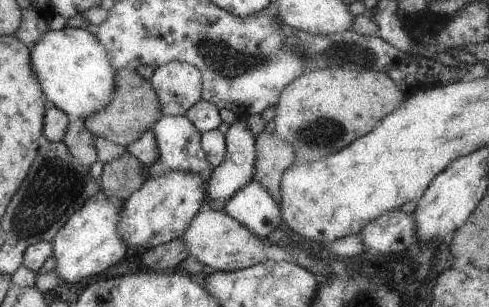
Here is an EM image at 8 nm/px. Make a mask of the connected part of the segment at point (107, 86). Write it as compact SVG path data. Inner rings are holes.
M65 26L59 30L50 29L41 37L37 44L30 48L33 72L39 78L41 90L45 92L51 106L62 110L70 118L89 118L95 112L101 112L111 102L111 96L115 92L115 70L111 66L107 50L96 35L85 29L74 29Z

